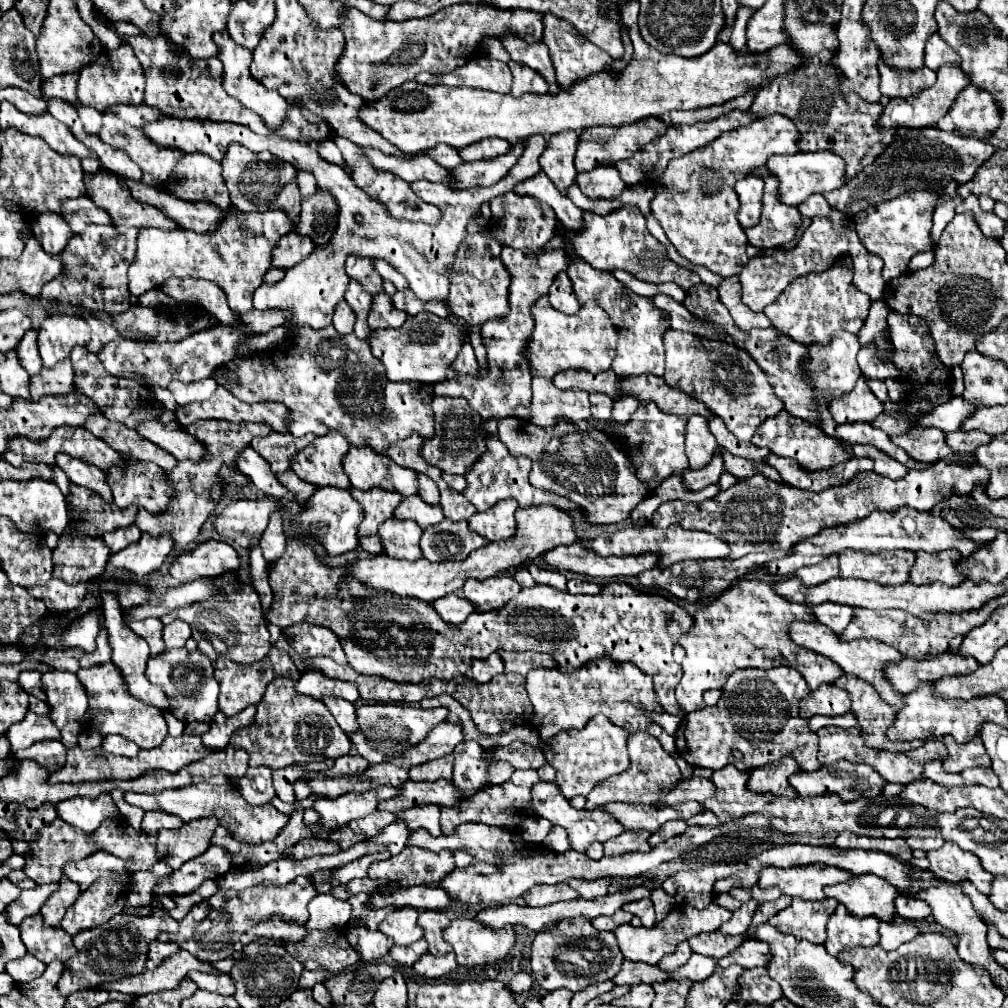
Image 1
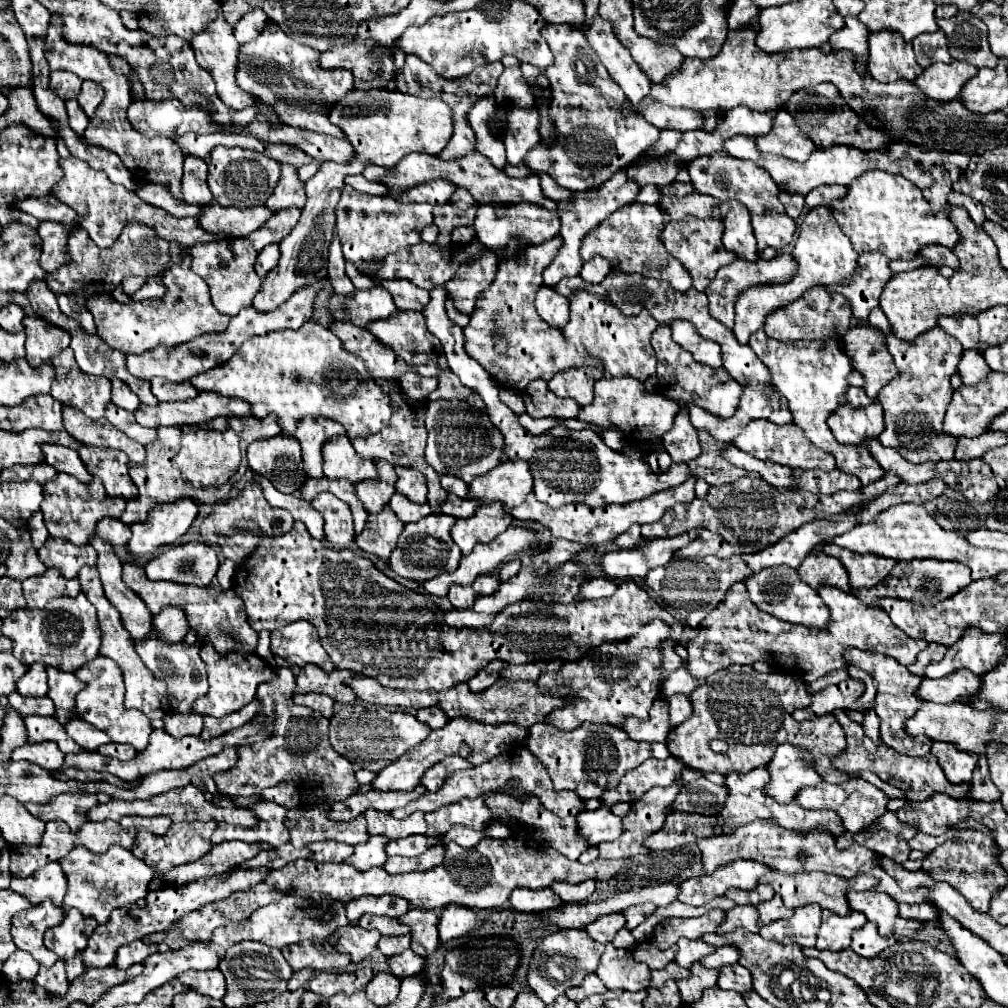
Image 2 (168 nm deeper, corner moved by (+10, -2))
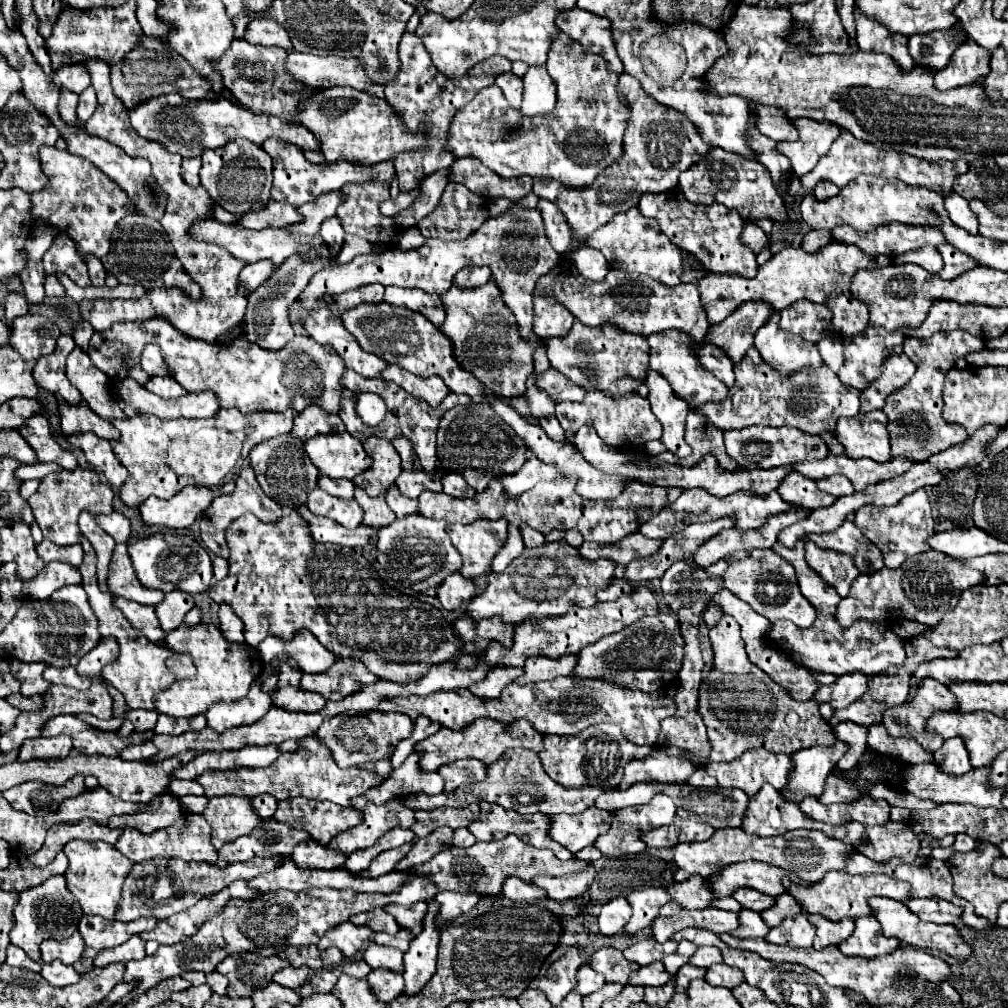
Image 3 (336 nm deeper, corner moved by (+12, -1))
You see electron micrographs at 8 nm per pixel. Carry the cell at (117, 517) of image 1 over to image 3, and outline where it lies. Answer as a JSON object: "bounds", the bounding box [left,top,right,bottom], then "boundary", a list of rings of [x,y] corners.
{"bounds":[28,469,114,545],"boundary":[[[76,469],[76,471],[54,471],[48,477],[42,479],[38,491],[30,495],[28,503],[34,511],[36,523],[44,533],[44,539],[56,543],[56,545],[74,545],[78,543],[80,529],[78,529],[78,515],[82,511],[90,511],[94,515],[112,511],[112,499],[114,493],[108,485],[104,485],[94,469]]]}

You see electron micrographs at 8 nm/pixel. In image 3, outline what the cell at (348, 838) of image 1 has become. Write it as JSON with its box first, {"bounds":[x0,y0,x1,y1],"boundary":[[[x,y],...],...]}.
{"bounds":[290,841,346,869],"boundary":[[[316,841],[298,843],[290,857],[300,869],[338,869],[344,867],[346,857],[336,855],[336,851],[328,851]]]}

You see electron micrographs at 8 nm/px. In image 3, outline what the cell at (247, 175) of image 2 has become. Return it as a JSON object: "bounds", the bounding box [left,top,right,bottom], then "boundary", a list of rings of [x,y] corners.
{"bounds":[200,139,272,213],"boundary":[[[234,139],[230,145],[216,149],[216,151],[202,151],[202,169],[200,169],[200,183],[208,189],[212,199],[222,205],[226,211],[244,213],[256,201],[270,199],[272,187],[272,159],[270,155],[254,145],[248,139]]]}

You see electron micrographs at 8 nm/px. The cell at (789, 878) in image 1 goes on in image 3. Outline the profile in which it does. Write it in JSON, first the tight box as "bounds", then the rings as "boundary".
{"bounds":[788,871,910,921],"boundary":[[[830,871],[822,881],[810,887],[788,883],[788,893],[802,903],[804,911],[820,913],[830,921],[842,921],[846,917],[854,919],[860,915],[872,915],[872,909],[868,905],[870,897],[888,897],[906,903],[910,899],[910,885],[890,879],[890,875],[848,875],[844,871]]]}

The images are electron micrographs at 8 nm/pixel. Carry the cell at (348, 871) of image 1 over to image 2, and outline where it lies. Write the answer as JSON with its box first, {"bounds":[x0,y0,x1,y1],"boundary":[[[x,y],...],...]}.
{"bounds":[346,836,386,872],"boundary":[[[372,836],[366,844],[358,844],[354,854],[350,856],[350,860],[346,860],[348,864],[352,864],[356,870],[364,872],[370,870],[372,866],[382,866],[386,862],[386,836]]]}

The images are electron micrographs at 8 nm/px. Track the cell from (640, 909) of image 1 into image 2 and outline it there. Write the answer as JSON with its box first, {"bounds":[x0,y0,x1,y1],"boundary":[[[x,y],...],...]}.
{"bounds":[622,904,656,930],"boundary":[[[640,904],[640,906],[630,906],[630,908],[626,908],[626,912],[622,912],[624,918],[626,918],[626,928],[628,928],[628,930],[634,930],[634,928],[636,928],[638,924],[642,924],[654,910],[656,910],[654,904]]]}

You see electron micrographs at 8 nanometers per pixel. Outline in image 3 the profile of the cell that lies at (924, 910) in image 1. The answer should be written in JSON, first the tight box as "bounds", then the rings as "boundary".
{"bounds":[906,897,962,925],"boundary":[[[932,897],[932,899],[910,899],[906,905],[920,919],[930,921],[930,923],[938,923],[938,925],[954,923],[962,915],[962,907],[958,907],[958,905],[950,903],[950,901],[938,899],[938,897]]]}

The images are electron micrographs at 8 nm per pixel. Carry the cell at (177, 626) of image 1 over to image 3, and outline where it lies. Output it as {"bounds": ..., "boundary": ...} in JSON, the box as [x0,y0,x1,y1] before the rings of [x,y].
{"bounds":[156,591,194,633],"boundary":[[[170,591],[170,593],[166,593],[166,597],[156,605],[156,615],[160,619],[162,631],[170,633],[176,627],[180,627],[180,623],[184,623],[184,615],[192,607],[194,607],[192,595],[188,595],[184,591]]]}

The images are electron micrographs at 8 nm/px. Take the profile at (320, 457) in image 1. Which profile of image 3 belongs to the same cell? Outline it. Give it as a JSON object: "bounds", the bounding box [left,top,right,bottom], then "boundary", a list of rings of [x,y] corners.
{"bounds":[292,405,346,439],"boundary":[[[308,405],[300,415],[294,417],[292,435],[296,435],[298,439],[308,439],[312,435],[336,435],[344,431],[346,427],[336,413],[326,413],[318,405]]]}

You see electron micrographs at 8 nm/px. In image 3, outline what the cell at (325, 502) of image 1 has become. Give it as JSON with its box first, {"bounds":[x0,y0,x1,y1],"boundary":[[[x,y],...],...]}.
{"bounds":[308,489,362,529],"boundary":[[[314,489],[308,497],[308,509],[316,515],[324,515],[330,519],[336,519],[340,525],[352,529],[362,523],[362,507],[356,503],[356,499],[340,499],[334,497],[322,489]]]}

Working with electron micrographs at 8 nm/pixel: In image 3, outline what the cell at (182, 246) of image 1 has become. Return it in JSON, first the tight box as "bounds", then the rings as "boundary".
{"bounds":[288,191,344,235],"boundary":[[[332,191],[328,195],[320,195],[320,199],[298,207],[298,211],[306,217],[306,221],[300,223],[300,227],[288,227],[288,229],[300,231],[304,235],[316,235],[320,231],[322,221],[336,215],[336,209],[338,209],[340,203],[344,203],[342,191]]]}

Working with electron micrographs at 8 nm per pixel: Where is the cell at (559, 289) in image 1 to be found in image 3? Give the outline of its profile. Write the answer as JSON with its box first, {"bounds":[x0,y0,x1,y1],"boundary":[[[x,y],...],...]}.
{"bounds":[534,297,572,339],"boundary":[[[534,297],[534,335],[542,339],[564,337],[570,331],[572,323],[572,315],[554,303],[554,299]]]}

